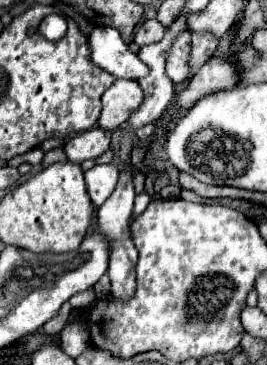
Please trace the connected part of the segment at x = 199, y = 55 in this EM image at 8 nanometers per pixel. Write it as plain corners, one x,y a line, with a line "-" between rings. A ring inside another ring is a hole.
192,33
192,57
190,57
190,67
192,67
192,75
212,57
212,53
216,51
220,39
214,35
198,35

